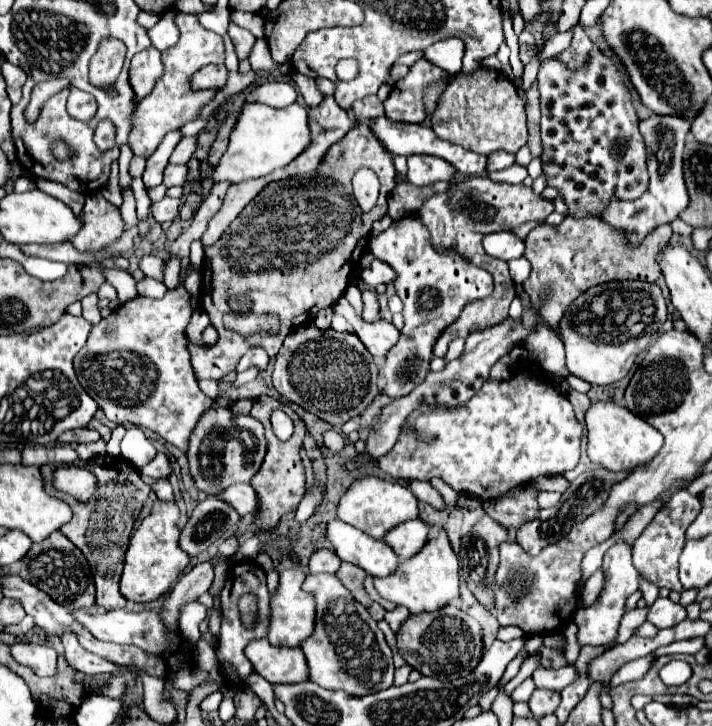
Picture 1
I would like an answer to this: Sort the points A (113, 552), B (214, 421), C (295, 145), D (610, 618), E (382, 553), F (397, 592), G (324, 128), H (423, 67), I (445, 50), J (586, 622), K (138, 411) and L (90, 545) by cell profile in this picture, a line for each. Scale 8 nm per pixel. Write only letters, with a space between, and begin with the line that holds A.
A L
B
C
D J
E
F
G
H
I
K

